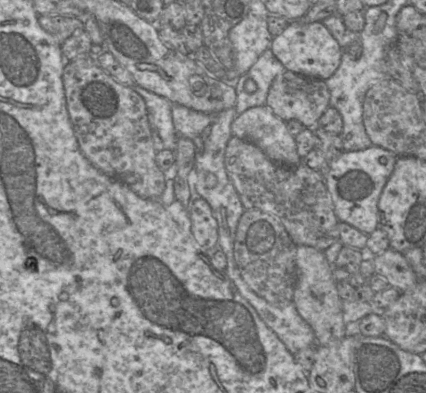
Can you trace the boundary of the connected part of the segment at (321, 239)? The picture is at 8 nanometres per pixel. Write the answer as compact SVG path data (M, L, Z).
M232 136L227 143L224 164L244 209L260 210L275 216L297 246L310 246L323 252L333 243L339 241L339 220L335 215L332 198L321 172L308 167L303 161L295 167L275 163L255 144L235 136Z

